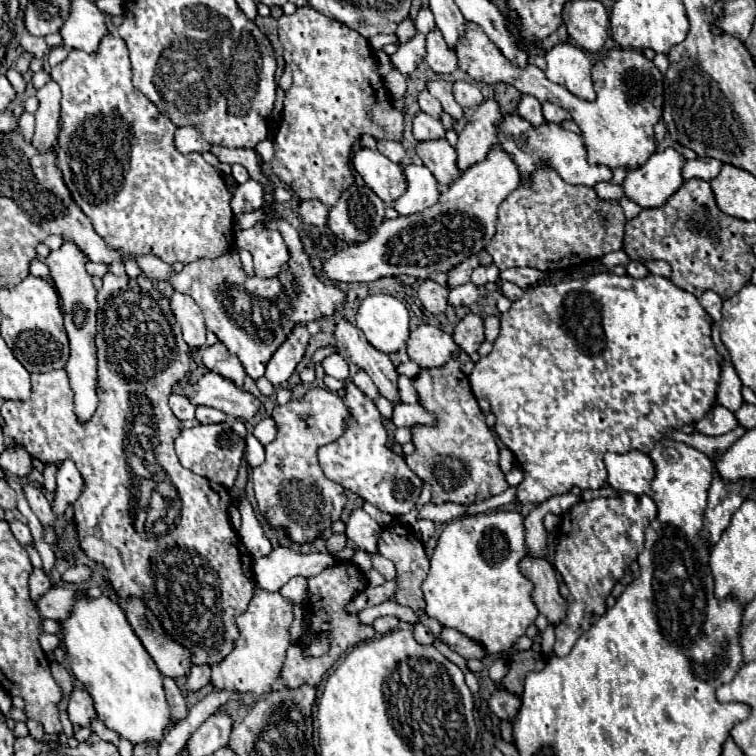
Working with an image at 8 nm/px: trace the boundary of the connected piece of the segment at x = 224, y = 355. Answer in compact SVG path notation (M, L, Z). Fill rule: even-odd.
M215 343L213 347L207 347L203 351L203 363L209 371L229 379L231 383L237 383L237 387L243 387L245 369L221 343Z

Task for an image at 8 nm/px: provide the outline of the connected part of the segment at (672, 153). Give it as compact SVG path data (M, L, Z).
M671 147L653 153L643 167L627 173L621 185L625 197L641 209L661 207L681 187L683 163L685 159Z

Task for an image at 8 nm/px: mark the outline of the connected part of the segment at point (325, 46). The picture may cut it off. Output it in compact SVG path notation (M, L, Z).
M299 7L293 15L279 19L279 39L283 43L285 63L293 69L293 85L285 93L283 121L275 135L275 157L271 161L275 175L285 181L299 201L319 199L327 207L333 207L341 193L353 185L353 173L349 169L349 157L353 145L363 133L379 139L401 141L403 113L397 111L387 95L383 79L377 75L377 57L373 55L369 41L347 25L325 17L323 13Z

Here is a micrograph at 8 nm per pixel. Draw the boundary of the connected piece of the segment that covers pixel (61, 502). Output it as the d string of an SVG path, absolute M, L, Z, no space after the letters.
M67 459L59 467L59 473L57 473L57 489L55 489L53 501L51 501L51 507L53 507L53 513L55 513L57 519L61 519L65 515L67 505L73 503L79 497L81 485L83 485L83 479L81 479L75 463L71 459Z

